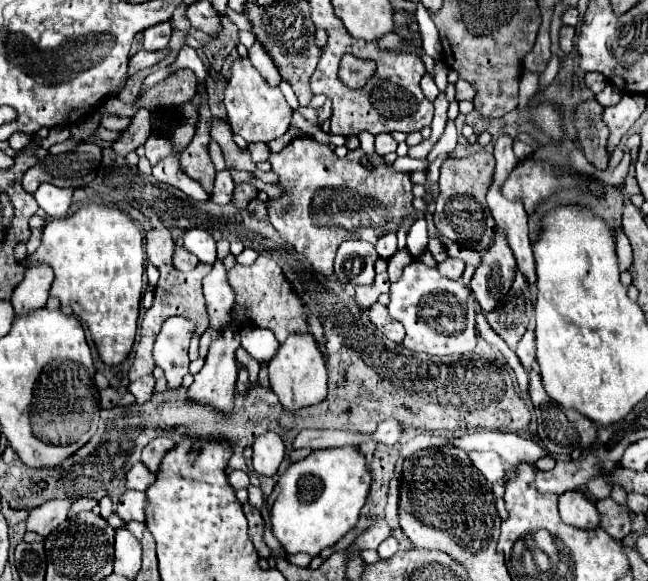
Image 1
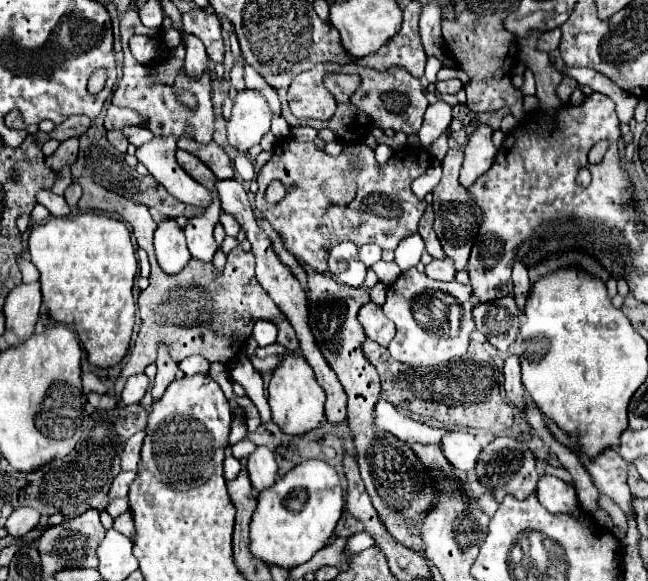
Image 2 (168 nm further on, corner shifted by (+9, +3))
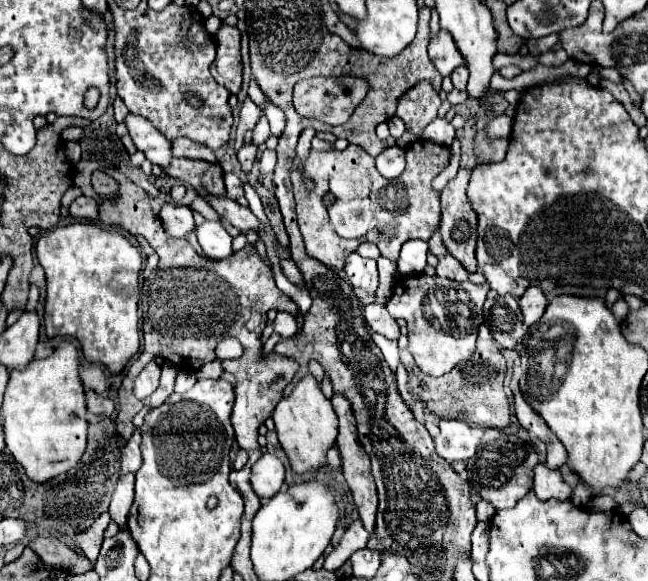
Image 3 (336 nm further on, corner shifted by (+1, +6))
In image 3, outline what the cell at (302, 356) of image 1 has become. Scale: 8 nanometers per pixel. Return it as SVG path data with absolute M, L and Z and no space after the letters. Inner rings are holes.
M306 373L298 379L292 393L282 397L276 405L272 419L276 423L276 433L282 449L290 457L290 465L294 473L302 475L310 469L318 469L326 463L326 449L336 443L338 435L338 415L330 403L330 399L322 393L318 379L312 373Z

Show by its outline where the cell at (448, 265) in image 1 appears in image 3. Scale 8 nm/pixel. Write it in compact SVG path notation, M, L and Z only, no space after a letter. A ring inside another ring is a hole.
M450 253L440 259L440 263L436 267L436 275L446 277L446 279L454 279L454 281L466 281L468 279L468 271Z

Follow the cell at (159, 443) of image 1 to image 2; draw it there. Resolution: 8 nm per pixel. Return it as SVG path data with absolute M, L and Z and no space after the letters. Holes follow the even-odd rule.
M136 432L124 446L122 450L122 462L120 468L122 470L136 470L138 462L140 462L140 448L142 448L142 440L144 440L144 432Z

